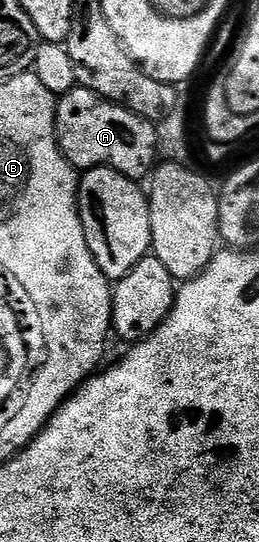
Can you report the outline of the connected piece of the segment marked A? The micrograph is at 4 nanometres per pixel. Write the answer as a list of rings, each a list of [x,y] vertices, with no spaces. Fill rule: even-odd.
[[[79,85],[57,98],[57,143],[65,159],[78,172],[110,166],[128,178],[148,179],[159,158],[154,123]]]

